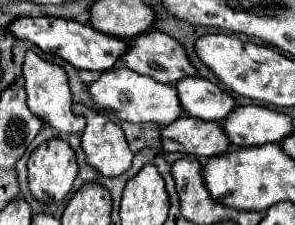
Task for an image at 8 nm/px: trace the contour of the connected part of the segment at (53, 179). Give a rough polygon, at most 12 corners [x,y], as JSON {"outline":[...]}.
{"outline":[[62,139],[38,145],[28,183],[38,201],[60,201],[78,173]]}

